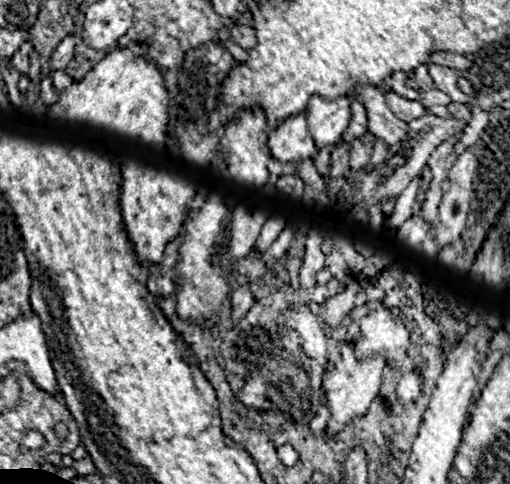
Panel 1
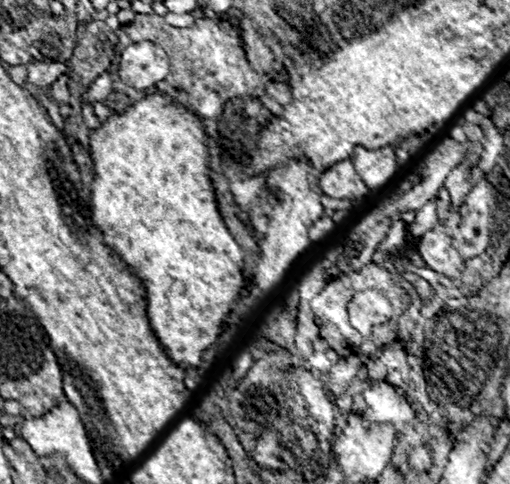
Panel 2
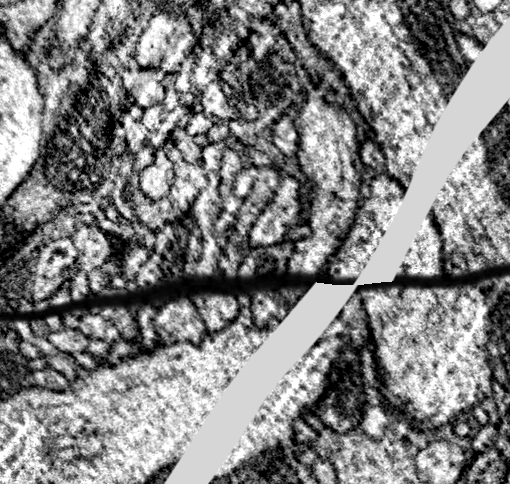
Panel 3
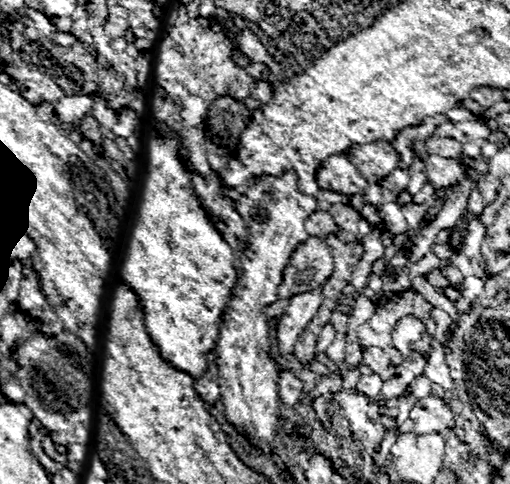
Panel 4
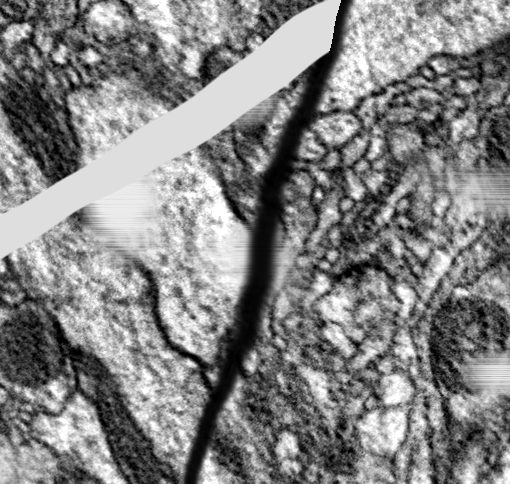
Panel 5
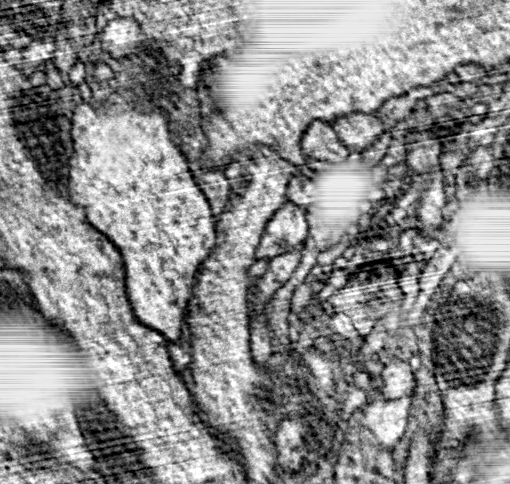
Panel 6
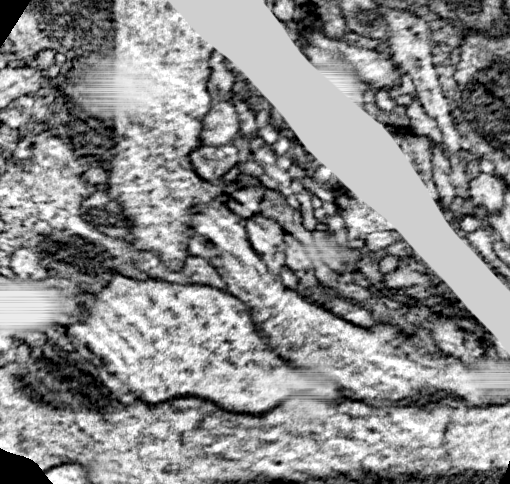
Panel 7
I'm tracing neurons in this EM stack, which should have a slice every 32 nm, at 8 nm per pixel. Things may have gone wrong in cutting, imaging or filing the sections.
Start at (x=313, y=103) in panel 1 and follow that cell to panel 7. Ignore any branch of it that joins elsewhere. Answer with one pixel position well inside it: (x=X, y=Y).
(x=222, y=124)

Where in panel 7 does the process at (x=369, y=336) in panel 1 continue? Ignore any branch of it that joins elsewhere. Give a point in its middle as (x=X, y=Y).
(x=487, y=191)

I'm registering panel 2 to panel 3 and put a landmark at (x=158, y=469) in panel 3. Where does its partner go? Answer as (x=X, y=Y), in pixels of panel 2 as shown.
(x=387, y=29)

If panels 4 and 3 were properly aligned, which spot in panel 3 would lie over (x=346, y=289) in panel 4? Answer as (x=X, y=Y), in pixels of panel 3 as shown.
(x=223, y=243)

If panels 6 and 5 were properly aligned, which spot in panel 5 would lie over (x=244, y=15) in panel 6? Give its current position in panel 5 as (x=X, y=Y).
(x=246, y=3)

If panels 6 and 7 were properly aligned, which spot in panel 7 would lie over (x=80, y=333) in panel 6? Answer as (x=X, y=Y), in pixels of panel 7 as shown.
(x=239, y=472)

